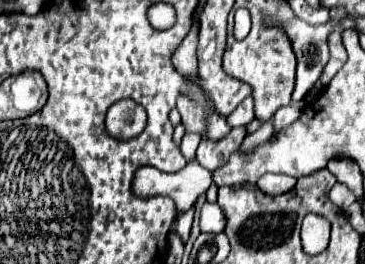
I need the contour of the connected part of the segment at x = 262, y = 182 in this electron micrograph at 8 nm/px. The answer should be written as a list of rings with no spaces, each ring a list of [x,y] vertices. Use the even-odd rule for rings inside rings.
[[[263,175],[259,179],[259,189],[267,195],[281,195],[287,193],[295,187],[297,179],[289,177],[289,175]]]

